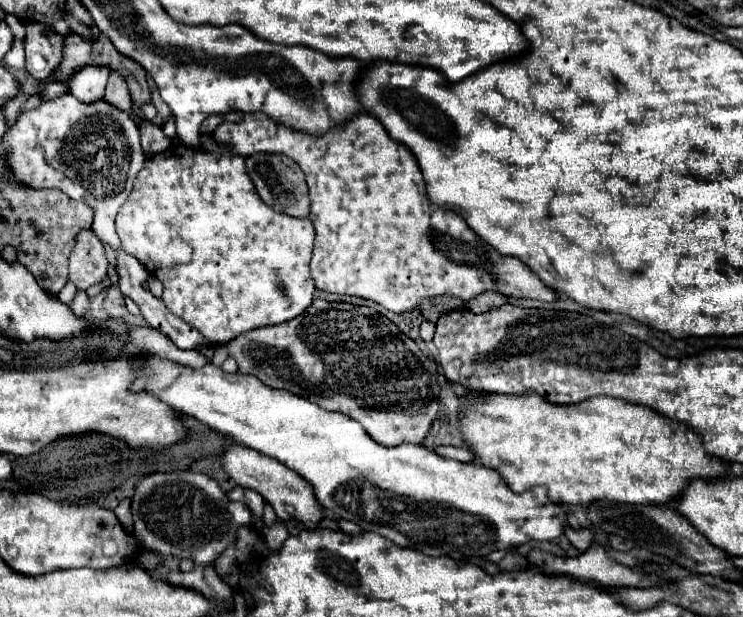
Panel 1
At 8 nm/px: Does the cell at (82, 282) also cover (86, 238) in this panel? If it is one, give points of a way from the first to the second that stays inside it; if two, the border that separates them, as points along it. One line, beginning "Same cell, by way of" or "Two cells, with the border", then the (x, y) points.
Same cell, by way of (82, 274)

